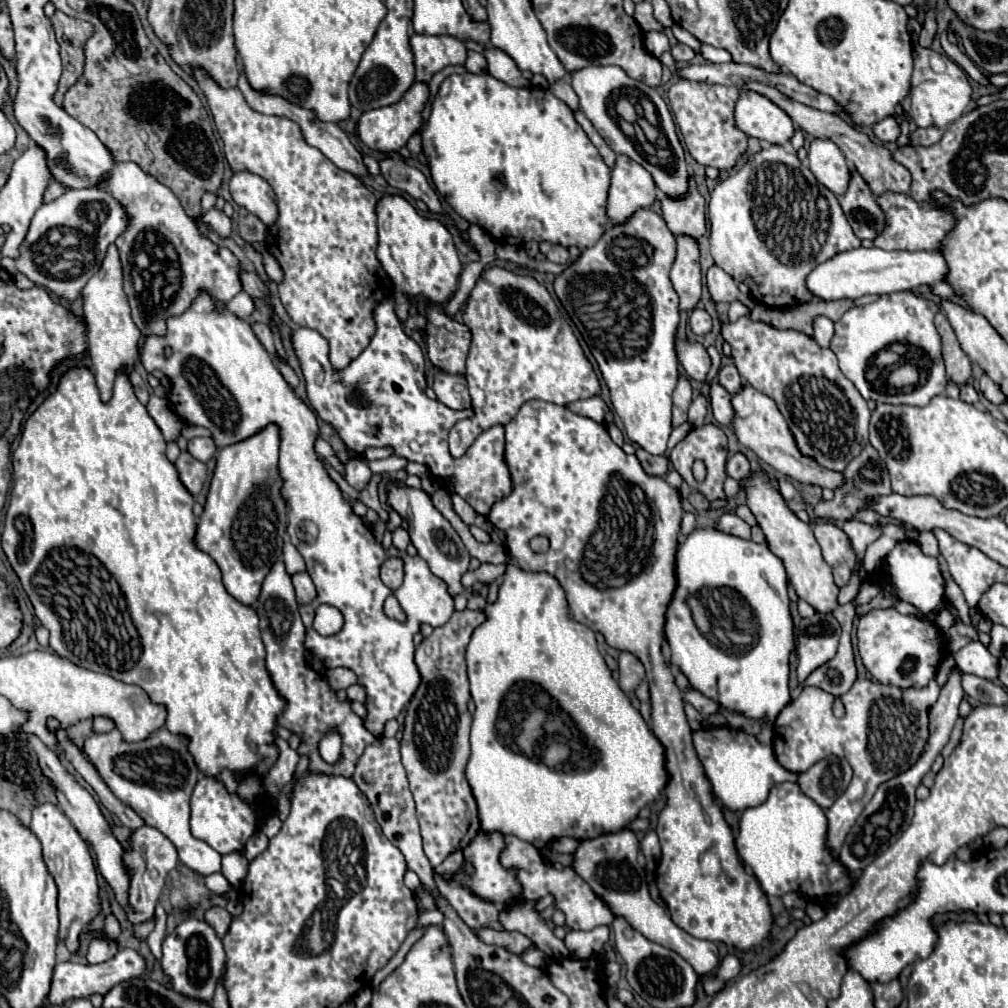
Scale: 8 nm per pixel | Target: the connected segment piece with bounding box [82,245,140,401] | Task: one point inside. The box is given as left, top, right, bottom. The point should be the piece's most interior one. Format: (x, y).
(113, 337)

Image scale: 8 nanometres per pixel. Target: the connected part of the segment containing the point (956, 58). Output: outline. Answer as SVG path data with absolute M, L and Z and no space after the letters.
M944 31L942 33L942 37L940 37L940 43L942 43L942 49L944 49L944 53L956 63L956 65L960 65L974 81L978 81L978 83L982 83L982 85L988 85L988 81L986 81L986 75L970 61L970 57L966 57L966 53L962 53L960 49L958 49L958 45L954 45L954 43L950 43L948 39L946 39L946 35L948 35L948 31Z

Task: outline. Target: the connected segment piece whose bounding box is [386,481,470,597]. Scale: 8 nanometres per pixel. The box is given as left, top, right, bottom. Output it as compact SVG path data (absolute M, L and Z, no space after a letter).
M388 481L386 483L386 503L400 515L404 517L404 521L408 523L408 533L412 539L412 545L416 547L418 555L428 563L430 571L434 575L438 575L440 579L444 579L448 583L450 595L458 595L464 591L460 577L468 571L468 563L470 563L470 555L462 543L462 539L458 537L458 533L454 531L454 527L444 519L444 515L432 505L432 499L428 493L424 493L422 489L414 489L408 487L404 483L398 481Z

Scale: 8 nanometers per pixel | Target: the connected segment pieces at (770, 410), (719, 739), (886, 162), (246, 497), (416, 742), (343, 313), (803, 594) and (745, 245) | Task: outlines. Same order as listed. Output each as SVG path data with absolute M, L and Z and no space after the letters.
M744 385L744 389L732 397L732 407L736 411L734 415L734 431L738 441L752 449L764 463L768 463L772 469L776 469L778 473L804 483L804 485L818 485L822 489L838 489L846 483L844 473L840 471L832 471L832 469L824 469L822 465L818 465L816 459L802 455L802 451L798 449L792 431L788 429L782 413L778 411L778 407L774 405L774 401L770 397L766 397L764 393L754 391L754 387Z
M720 727L720 729L704 729L694 733L694 747L698 753L698 759L702 761L706 769L706 777L712 783L714 797L722 801L724 807L732 811L742 811L754 805L760 805L766 801L770 785L782 783L782 781L796 781L796 775L782 769L778 765L774 751L770 745L758 743L754 735L748 735L740 729L732 727Z
M746 83L746 87L742 91L758 91L762 93L764 97L768 97L772 103L776 103L780 109L784 109L788 113L788 117L798 125L802 127L806 133L810 133L812 137L820 137L820 139L830 139L834 141L840 151L844 153L844 157L848 159L848 163L852 163L856 167L856 171L862 175L862 179L868 183L868 187L872 189L872 193L884 193L884 191L896 191L896 193L908 193L910 191L910 171L906 167L902 167L900 163L894 161L892 153L888 151L886 145L878 145L874 143L866 133L858 131L852 123L848 123L844 117L840 115L832 115L832 113L824 113L824 111L818 111L818 109L812 109L808 105L802 105L798 101L792 101L790 97L786 97L784 93L780 93L778 89L774 87L768 87L768 85L762 85L762 83Z
M276 423L266 425L244 441L222 447L198 523L196 545L222 569L226 591L246 605L258 599L264 577L270 567L282 559L288 505L280 493L284 481L278 471L278 449L280 427Z
M454 611L448 623L436 627L430 637L424 637L416 647L414 663L420 671L420 687L406 705L404 733L400 741L402 765L408 773L410 791L416 801L420 835L424 853L432 867L440 865L448 853L464 849L480 831L480 819L464 769L470 757L470 725L468 711L470 687L466 675L464 651L472 631L484 621L482 611Z
M202 67L192 69L192 79L200 85L208 99L216 129L224 141L224 155L230 163L232 173L254 173L266 179L276 193L280 217L276 225L268 229L266 245L270 255L280 263L284 271L284 279L278 289L282 305L296 325L310 327L324 337L334 337L334 369L340 371L348 367L350 361L354 361L368 347L376 331L376 323L372 317L376 305L384 297L394 295L394 285L390 277L386 277L380 261L376 259L378 231L374 193L356 175L336 167L316 147L310 147L294 121L254 111L246 103L238 87L222 89Z
M754 473L744 481L746 495L748 495L748 507L754 513L758 525L762 527L770 551L784 563L788 581L794 585L796 595L810 603L816 613L832 613L838 607L838 585L832 579L832 569L822 559L820 547L814 539L814 533L808 523L800 521L786 505L784 497L778 489L770 485L770 481L762 473Z
M780 145L762 149L742 169L730 173L726 179L720 179L710 197L708 217L712 225L710 253L716 265L736 281L746 283L752 297L770 309L788 309L792 305L818 299L806 287L808 273L834 255L860 247L860 239L852 233L836 195L820 185L812 171L804 167L794 153L788 153Z

